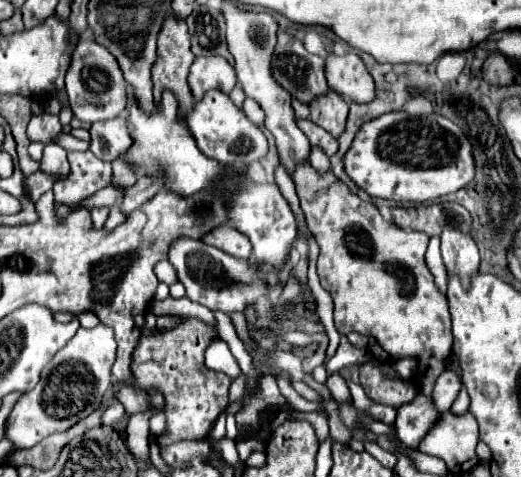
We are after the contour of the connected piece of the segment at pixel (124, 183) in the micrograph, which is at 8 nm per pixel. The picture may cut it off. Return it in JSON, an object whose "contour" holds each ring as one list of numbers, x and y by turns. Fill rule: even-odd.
{"contour":[[114,162,112,164,112,168,114,168,114,174,112,174,112,186,118,186,118,188,124,188,124,190,128,190,128,188,132,188,134,186,134,182,136,182,136,174,134,174,134,170,130,170,130,168,126,168,128,164,122,164,122,162]]}

